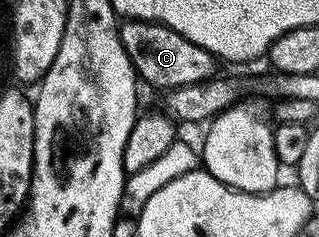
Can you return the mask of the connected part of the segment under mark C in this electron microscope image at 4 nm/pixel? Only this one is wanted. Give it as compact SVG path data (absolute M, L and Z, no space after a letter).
M126 20L121 23L118 35L124 44L124 52L128 52L128 60L132 60L134 73L145 85L147 82L150 86L159 86L159 91L165 92L215 77L214 55L192 44L192 40L180 36L180 32L172 28L161 26L158 22Z

